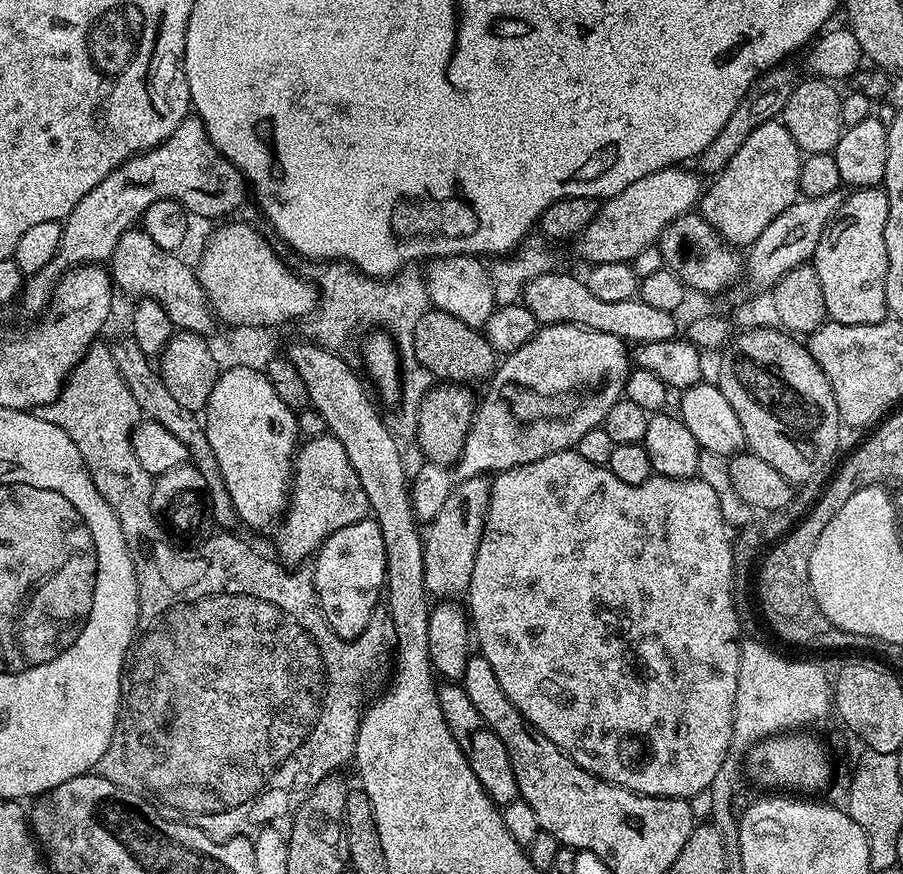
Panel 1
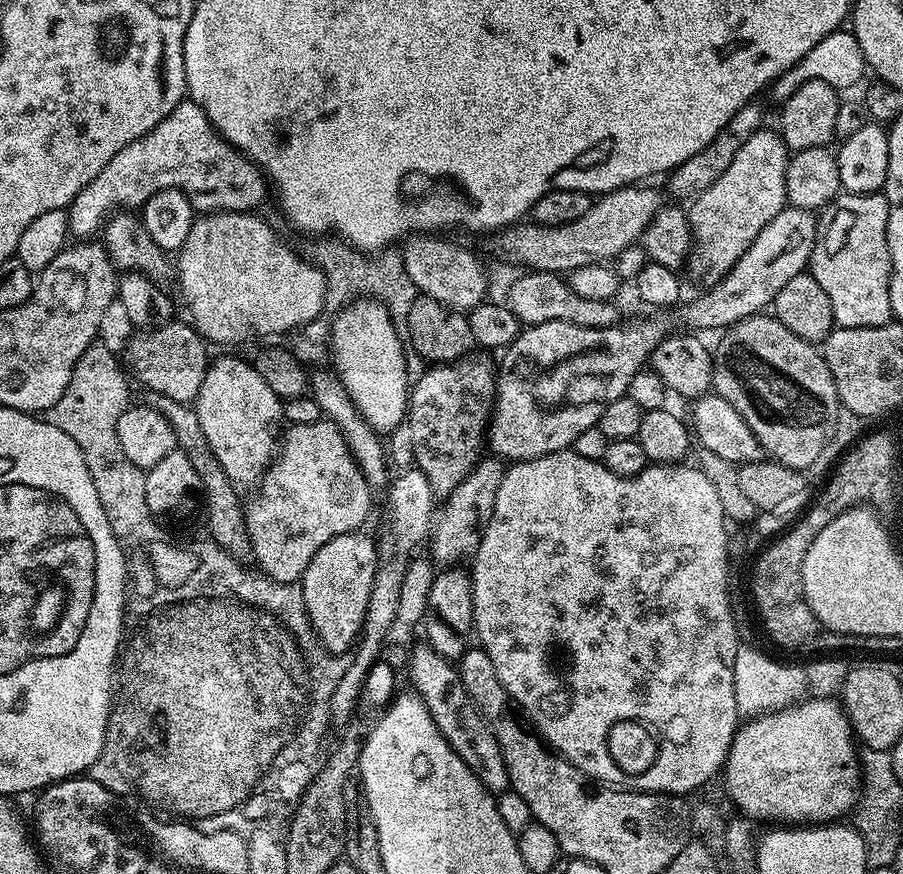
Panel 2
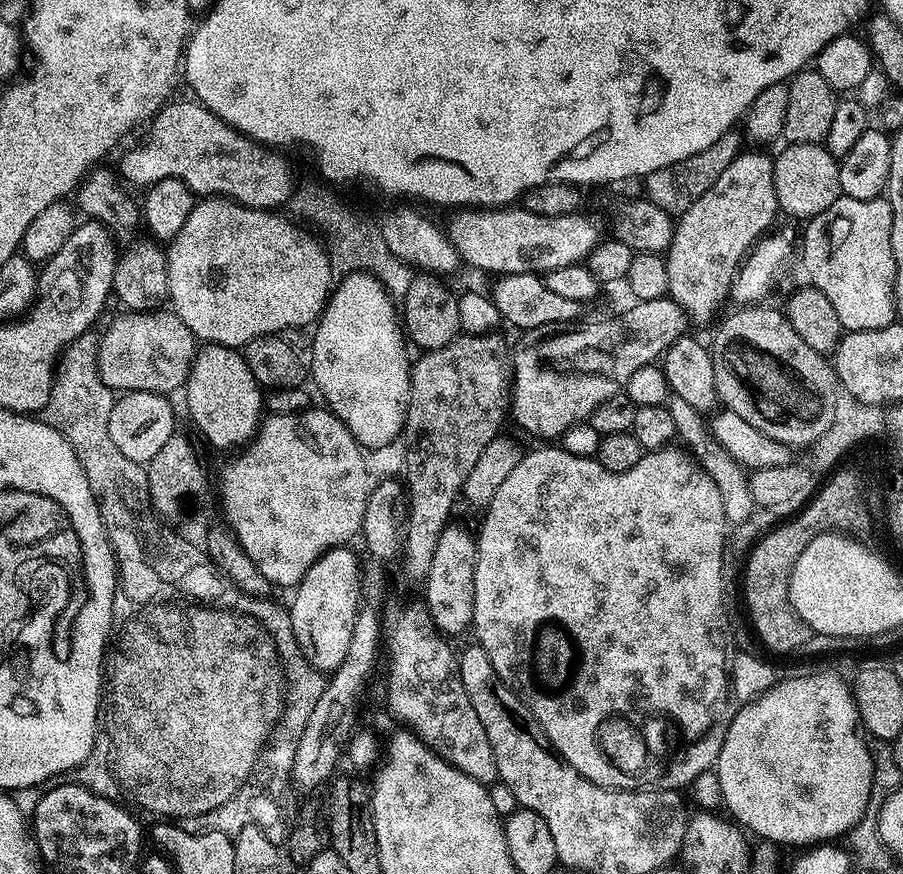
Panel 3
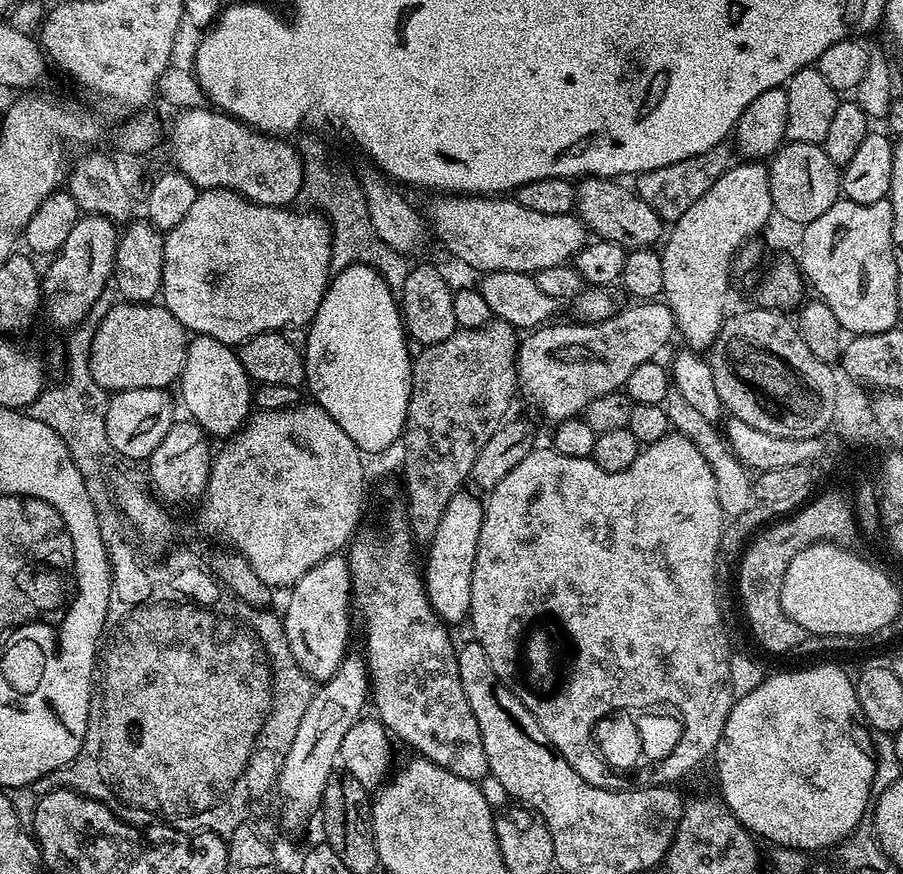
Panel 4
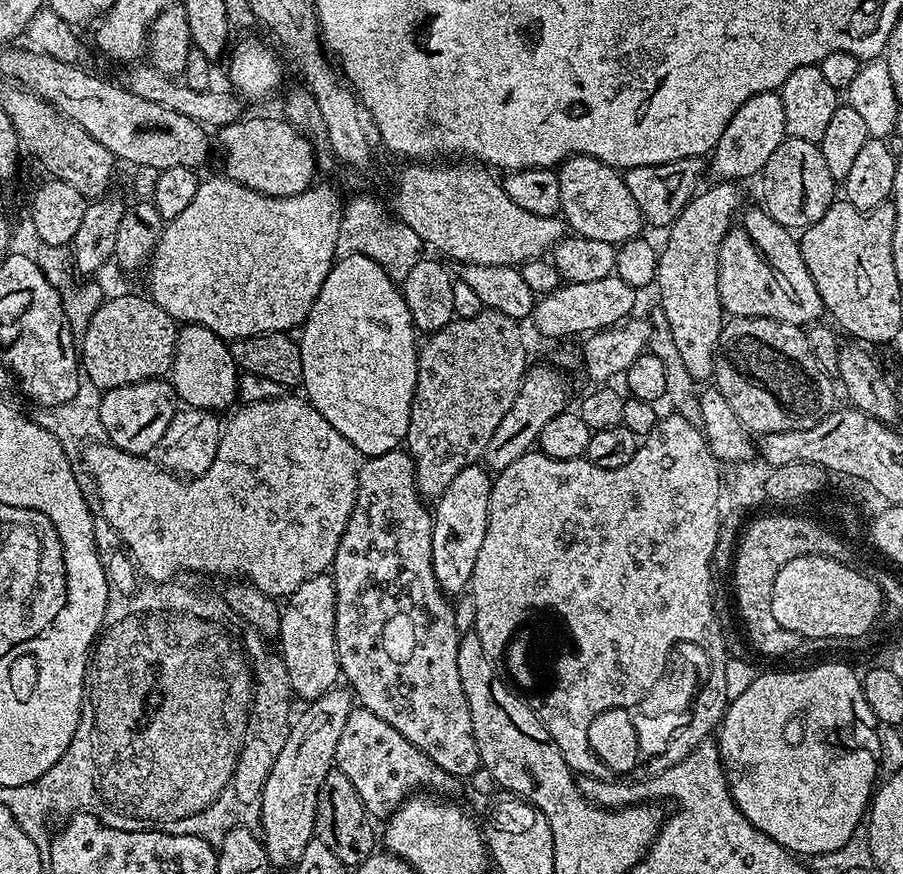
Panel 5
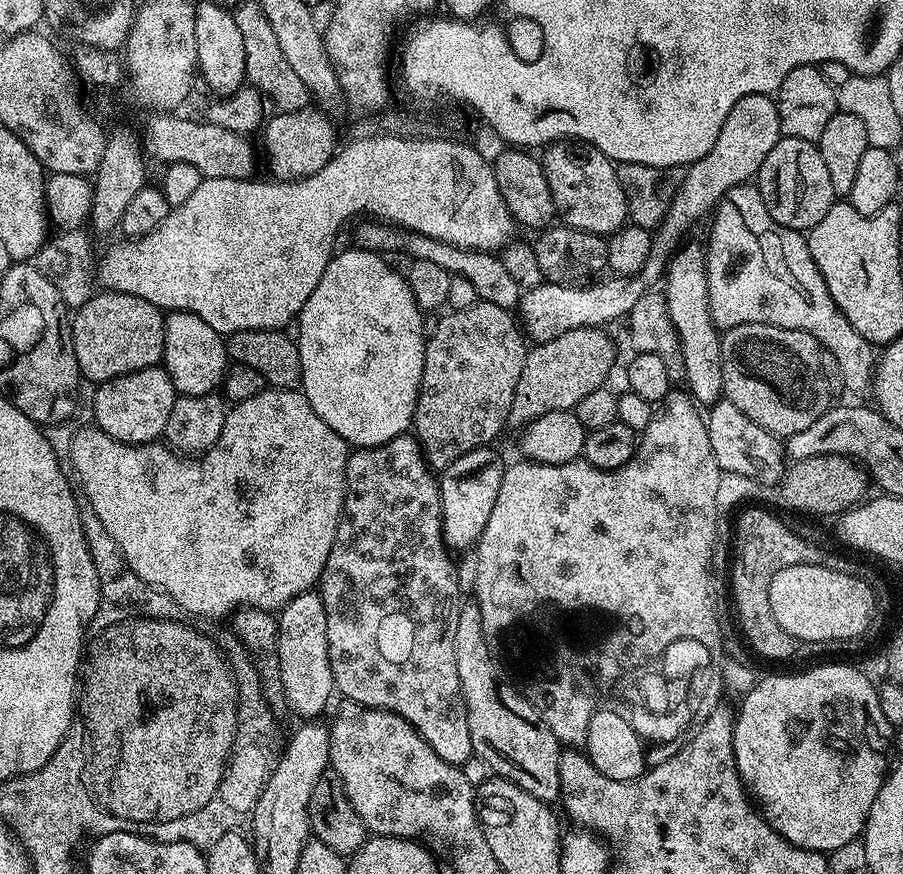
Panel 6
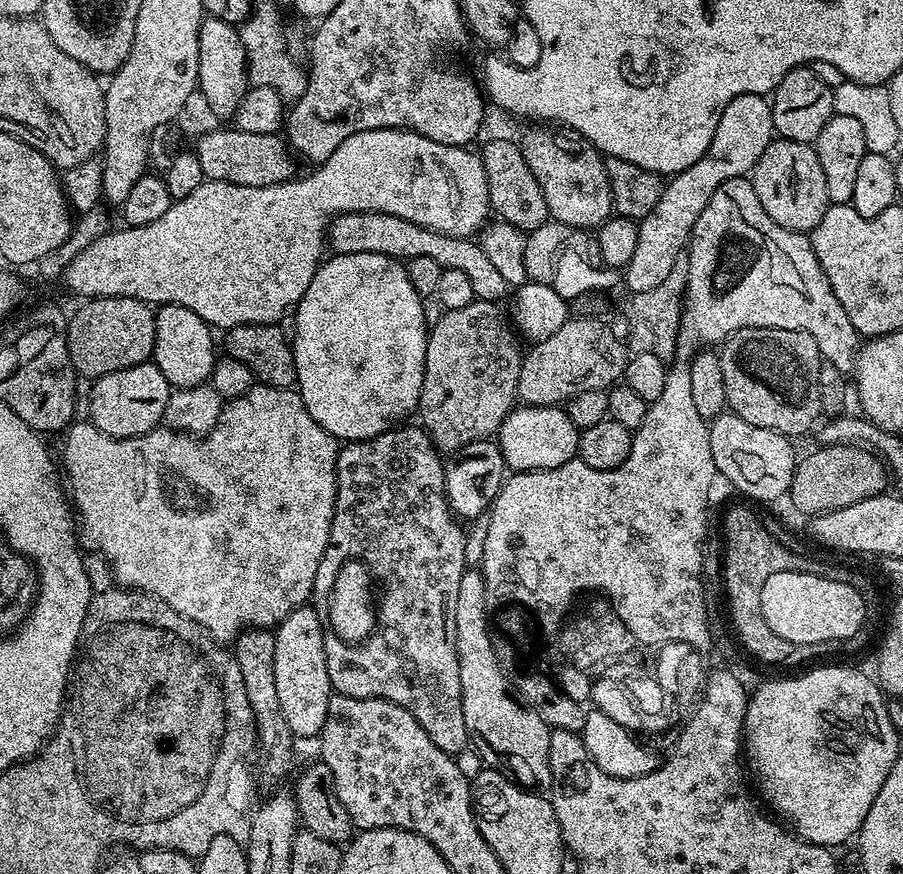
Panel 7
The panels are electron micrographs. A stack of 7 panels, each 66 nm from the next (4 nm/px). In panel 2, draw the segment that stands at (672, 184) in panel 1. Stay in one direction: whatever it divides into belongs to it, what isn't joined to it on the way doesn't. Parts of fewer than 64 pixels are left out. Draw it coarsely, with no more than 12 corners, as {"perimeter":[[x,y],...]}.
{"perimeter":[[648,186],[593,199],[573,224],[514,224],[501,261],[567,274],[615,261],[662,207]]}

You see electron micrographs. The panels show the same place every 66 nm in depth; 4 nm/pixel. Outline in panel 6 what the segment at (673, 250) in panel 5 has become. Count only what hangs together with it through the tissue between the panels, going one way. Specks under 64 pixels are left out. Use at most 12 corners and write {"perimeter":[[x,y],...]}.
{"perimeter":[[677,247],[662,280],[697,405],[724,396],[704,248]]}

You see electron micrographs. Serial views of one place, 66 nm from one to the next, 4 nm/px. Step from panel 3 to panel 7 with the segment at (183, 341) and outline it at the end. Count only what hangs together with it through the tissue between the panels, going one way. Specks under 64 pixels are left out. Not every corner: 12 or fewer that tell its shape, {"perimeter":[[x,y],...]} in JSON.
{"perimeter":[[85,299],[68,316],[81,377],[152,360],[153,305]]}

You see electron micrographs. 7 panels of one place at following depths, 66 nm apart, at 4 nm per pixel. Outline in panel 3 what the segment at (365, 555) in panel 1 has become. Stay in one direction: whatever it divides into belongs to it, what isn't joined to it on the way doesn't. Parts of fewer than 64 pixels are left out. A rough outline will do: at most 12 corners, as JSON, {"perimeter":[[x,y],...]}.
{"perimeter":[[329,548],[294,589],[296,641],[335,672],[360,609],[361,557]]}

